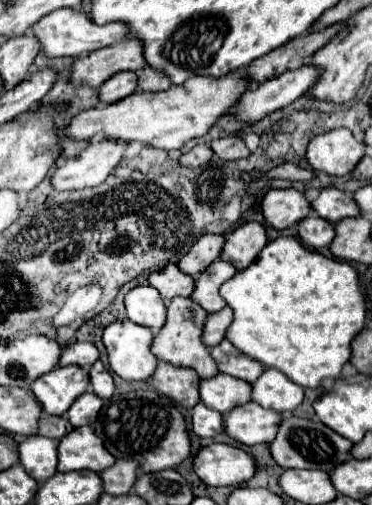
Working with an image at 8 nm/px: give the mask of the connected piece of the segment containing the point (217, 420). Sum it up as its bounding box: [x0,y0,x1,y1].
[193,403,223,437]

